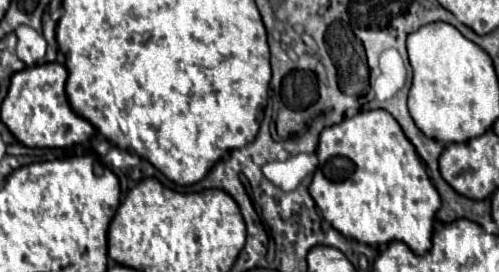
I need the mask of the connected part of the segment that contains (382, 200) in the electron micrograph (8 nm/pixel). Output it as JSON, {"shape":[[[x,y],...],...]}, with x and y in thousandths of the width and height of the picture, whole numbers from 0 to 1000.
{"shape":[[[719,412],[683,456],[651,471],[635,537],[635,581],[639,618],[619,713],[675,853],[739,904],[800,882],[832,934],[864,919],[868,809],[884,735],[828,529],[780,412]]]}

